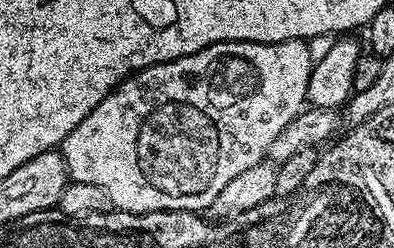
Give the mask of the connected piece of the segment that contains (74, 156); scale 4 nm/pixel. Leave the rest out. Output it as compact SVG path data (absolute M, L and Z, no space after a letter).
M224 40L190 56L168 60L165 64L156 64L143 69L142 72L134 72L132 76L122 80L111 94L107 94L107 98L103 98L103 102L99 102L99 106L95 106L95 110L91 110L91 114L87 114L87 118L83 118L83 122L79 122L79 126L75 126L75 130L71 130L71 134L67 134L67 138L60 144L59 151L65 160L65 171L69 173L72 182L91 182L107 190L107 194L111 194L114 209L122 212L200 213L202 210L208 210L211 202L219 198L223 186L231 182L231 178L239 178L243 170L266 159L271 142L275 141L283 128L306 107L309 79L314 63L309 53L309 45L304 40L288 40L278 44Z

